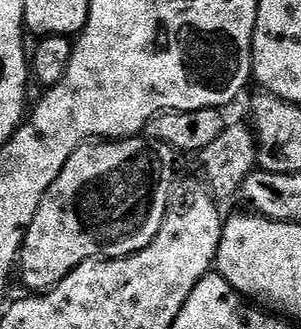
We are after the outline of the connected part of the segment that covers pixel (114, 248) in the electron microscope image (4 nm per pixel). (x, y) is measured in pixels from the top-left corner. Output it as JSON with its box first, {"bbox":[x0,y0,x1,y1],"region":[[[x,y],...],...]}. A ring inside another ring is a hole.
{"bbox":[17,137,180,293],"region":[[[132,137],[114,141],[88,141],[82,147],[76,149],[69,157],[69,161],[65,161],[57,181],[53,181],[53,185],[49,185],[49,193],[45,193],[41,205],[37,205],[37,217],[33,217],[33,221],[27,226],[27,232],[23,238],[23,250],[20,251],[17,260],[17,275],[18,278],[19,275],[23,278],[24,285],[28,287],[26,290],[31,293],[50,291],[65,276],[73,273],[73,269],[77,269],[77,265],[100,259],[124,259],[126,255],[136,255],[138,251],[148,247],[153,241],[153,237],[157,237],[157,233],[167,216],[167,208],[173,202],[171,194],[174,193],[175,182],[179,179],[178,158],[180,159],[180,156],[174,147],[169,146],[168,143],[158,143],[157,140],[150,137]]]}

